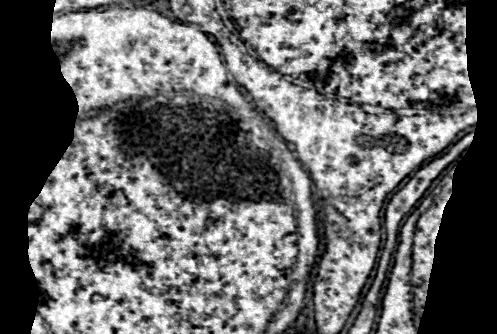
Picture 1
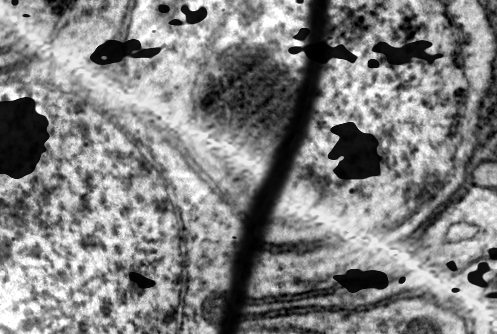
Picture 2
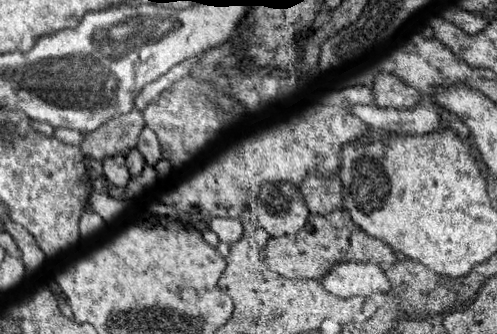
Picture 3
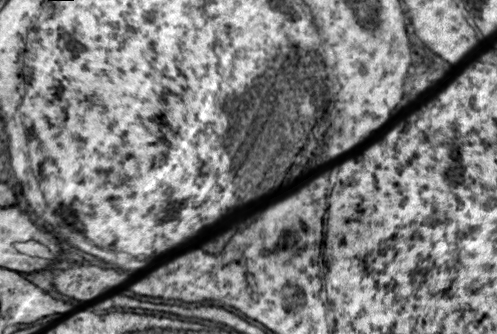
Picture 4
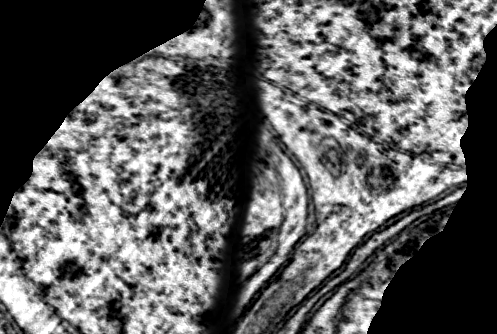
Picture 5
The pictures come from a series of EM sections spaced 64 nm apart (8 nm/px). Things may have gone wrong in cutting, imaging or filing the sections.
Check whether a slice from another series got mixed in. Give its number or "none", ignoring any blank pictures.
3

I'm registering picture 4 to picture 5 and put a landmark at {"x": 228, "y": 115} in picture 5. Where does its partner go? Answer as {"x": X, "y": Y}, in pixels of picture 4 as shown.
{"x": 280, "y": 104}

